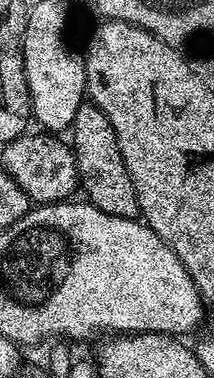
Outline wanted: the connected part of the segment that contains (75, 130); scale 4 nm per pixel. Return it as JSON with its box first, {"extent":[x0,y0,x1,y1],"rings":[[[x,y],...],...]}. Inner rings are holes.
{"extent":[70,101,140,219],"rings":[[[91,101],[80,104],[70,128],[70,146],[75,151],[79,190],[84,190],[83,198],[93,203],[102,213],[110,213],[114,217],[134,219],[140,215],[138,197],[134,193],[134,185],[126,173],[126,165],[122,161],[122,153],[118,149],[118,137],[114,137],[114,125],[106,121],[106,113]]]}

